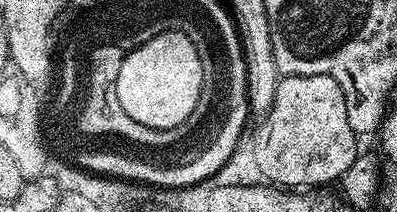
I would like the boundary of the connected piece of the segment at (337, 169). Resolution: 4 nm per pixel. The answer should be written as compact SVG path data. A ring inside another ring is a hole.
M328 76L283 77L278 83L274 103L265 122L266 135L258 146L258 170L267 178L265 181L275 187L326 186L329 182L337 183L360 156L359 139L354 133L352 124L348 124L348 108L344 104L344 92L340 84L336 84L336 80Z

